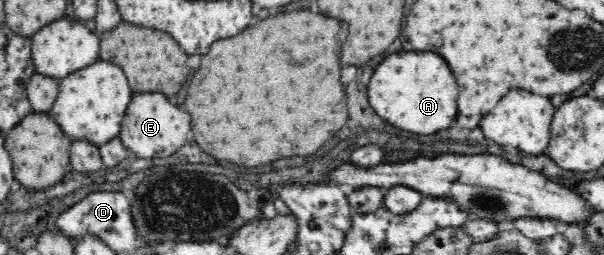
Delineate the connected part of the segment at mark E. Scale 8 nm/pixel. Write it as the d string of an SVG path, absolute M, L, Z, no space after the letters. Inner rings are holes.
M136 92L122 120L120 139L138 158L164 158L170 156L186 142L190 132L190 114L174 106L164 94Z

